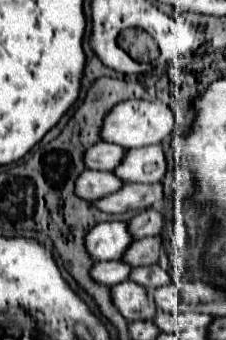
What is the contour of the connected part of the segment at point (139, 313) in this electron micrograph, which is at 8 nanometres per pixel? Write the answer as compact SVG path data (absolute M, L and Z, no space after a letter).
M133 281L111 287L111 301L127 321L149 321L157 313L153 303L145 299L145 287L137 287Z

